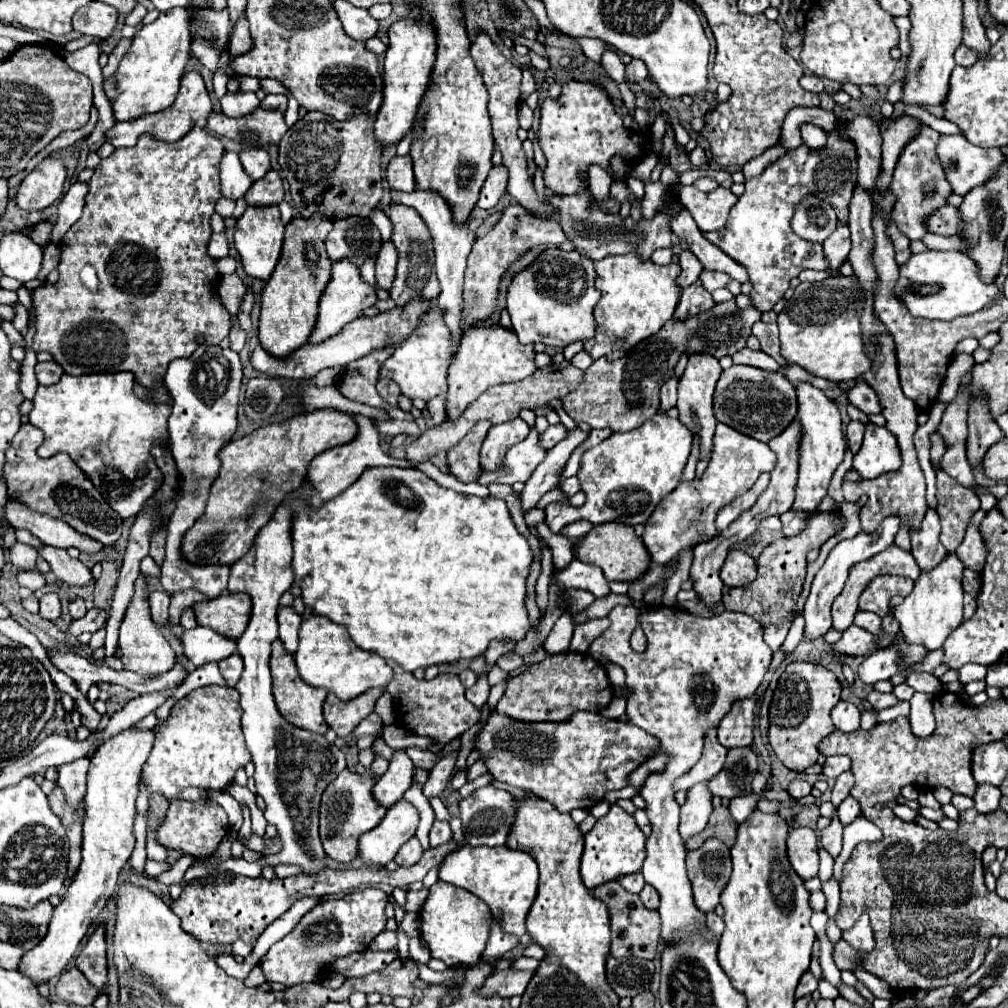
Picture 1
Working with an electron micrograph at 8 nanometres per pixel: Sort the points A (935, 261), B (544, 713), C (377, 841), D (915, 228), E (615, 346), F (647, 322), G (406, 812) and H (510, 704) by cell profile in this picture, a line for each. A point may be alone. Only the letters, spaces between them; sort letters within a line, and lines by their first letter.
A
B H
C G
D
E F

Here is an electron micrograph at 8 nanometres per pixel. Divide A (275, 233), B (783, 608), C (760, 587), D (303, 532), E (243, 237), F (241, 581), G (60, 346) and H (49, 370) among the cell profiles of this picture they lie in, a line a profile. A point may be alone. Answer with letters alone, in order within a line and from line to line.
A E
B C
D
F
G
H

